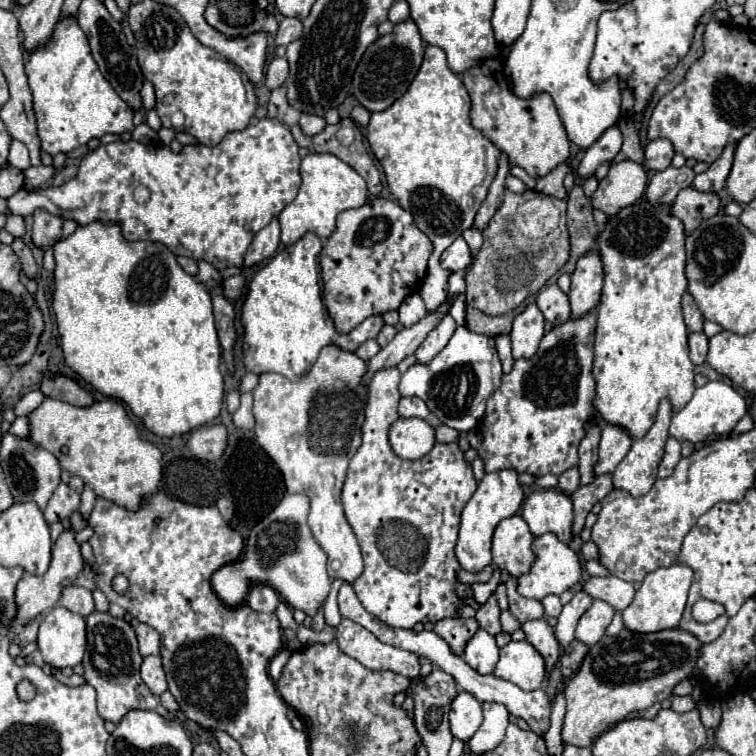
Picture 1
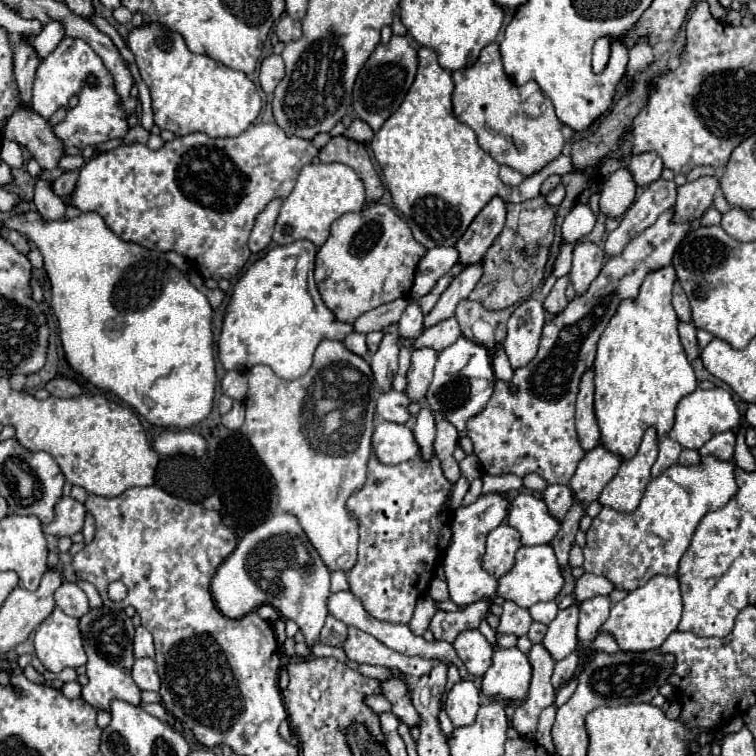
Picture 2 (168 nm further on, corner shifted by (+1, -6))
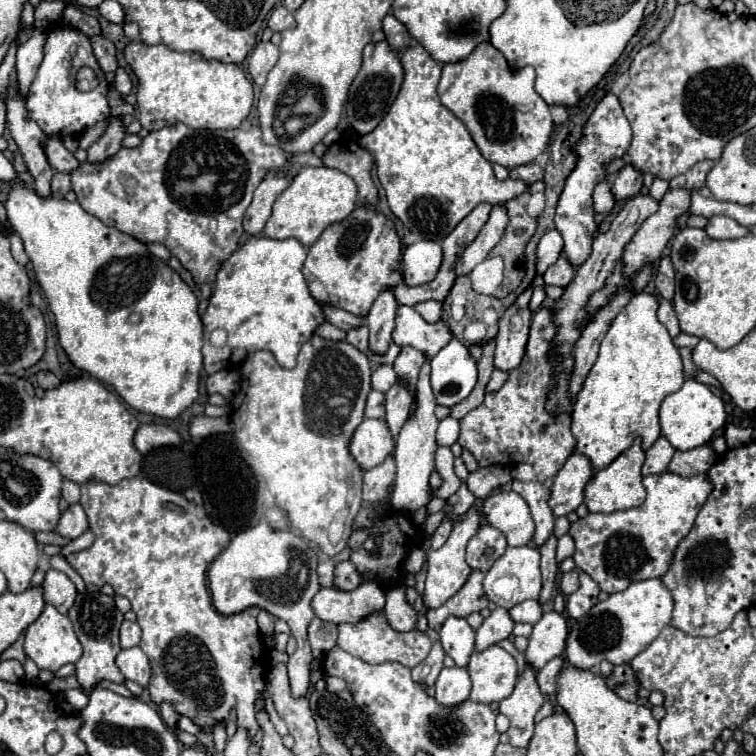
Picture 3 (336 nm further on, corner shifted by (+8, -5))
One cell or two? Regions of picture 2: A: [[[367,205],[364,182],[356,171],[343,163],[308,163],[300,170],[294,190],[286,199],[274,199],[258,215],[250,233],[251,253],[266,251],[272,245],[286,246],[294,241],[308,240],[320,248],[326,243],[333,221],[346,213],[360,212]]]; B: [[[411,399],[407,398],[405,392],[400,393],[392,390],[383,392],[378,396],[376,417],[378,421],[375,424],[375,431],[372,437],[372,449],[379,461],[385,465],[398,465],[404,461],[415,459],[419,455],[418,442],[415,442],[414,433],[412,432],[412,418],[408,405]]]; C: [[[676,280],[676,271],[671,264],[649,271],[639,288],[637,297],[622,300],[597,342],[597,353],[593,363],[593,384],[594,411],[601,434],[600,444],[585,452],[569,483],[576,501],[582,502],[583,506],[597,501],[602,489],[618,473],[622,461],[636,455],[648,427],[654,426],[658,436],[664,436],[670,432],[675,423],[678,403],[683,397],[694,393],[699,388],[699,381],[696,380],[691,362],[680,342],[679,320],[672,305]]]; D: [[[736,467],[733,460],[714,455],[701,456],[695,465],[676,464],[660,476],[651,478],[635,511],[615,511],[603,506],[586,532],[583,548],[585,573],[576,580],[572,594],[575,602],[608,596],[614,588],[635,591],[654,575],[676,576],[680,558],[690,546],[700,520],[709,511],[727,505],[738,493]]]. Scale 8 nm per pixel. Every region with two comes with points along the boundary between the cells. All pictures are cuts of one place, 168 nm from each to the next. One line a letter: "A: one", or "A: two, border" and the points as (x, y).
A: two, border (283, 200), (274, 223), (273, 244)
B: two, border (379, 420), (394, 422), (409, 424)
C: two, border (600, 444), (612, 451), (623, 459)
D: two, border (585, 572), (605, 576), (615, 587)

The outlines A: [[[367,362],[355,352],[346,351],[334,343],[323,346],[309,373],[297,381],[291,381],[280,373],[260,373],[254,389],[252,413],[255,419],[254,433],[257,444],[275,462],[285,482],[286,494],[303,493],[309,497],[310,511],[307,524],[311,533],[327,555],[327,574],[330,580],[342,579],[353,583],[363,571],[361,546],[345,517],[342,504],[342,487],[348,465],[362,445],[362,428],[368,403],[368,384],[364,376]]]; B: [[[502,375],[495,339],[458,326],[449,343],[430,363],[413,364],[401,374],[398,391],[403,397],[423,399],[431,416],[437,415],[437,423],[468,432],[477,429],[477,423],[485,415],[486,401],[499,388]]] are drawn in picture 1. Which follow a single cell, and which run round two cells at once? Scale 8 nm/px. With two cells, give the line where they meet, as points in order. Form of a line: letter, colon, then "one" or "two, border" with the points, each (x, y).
A: one
B: one

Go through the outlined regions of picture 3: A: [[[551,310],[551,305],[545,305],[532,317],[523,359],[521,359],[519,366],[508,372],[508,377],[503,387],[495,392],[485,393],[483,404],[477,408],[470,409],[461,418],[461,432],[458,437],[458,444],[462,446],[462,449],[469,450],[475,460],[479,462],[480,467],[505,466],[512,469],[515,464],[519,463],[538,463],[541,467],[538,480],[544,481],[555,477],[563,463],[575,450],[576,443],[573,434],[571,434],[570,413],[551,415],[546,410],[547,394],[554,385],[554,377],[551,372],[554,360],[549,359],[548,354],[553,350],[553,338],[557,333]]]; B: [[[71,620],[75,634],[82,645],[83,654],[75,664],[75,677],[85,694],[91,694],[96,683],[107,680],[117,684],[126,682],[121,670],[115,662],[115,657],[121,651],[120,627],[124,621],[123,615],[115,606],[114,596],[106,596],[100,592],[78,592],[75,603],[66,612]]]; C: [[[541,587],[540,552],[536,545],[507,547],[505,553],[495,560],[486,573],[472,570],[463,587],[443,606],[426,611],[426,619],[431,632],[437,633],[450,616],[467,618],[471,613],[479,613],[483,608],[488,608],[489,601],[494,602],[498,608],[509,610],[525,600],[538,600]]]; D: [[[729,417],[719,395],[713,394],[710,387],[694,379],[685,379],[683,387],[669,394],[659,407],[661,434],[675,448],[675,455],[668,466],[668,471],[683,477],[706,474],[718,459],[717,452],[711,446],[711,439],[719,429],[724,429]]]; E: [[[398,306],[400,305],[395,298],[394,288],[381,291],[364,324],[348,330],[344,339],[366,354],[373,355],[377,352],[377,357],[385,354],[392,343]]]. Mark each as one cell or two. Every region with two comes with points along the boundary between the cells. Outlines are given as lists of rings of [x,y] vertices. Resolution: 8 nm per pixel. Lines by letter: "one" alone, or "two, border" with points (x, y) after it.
A: one
B: one
C: two, border (485, 573), (481, 585), (484, 593), (490, 600)
D: two, border (709, 443), (703, 443), (691, 449), (676, 451)
E: two, border (365, 322), (368, 330), (369, 353)

